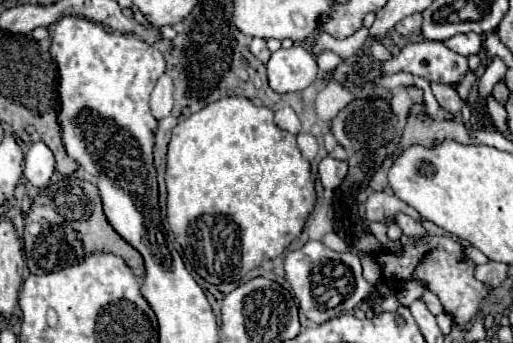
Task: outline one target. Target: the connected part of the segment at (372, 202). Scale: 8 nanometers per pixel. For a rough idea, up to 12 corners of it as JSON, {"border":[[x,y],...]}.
{"border":[[373,191],[365,201],[367,221],[391,223],[399,211],[421,215],[389,191]]}

